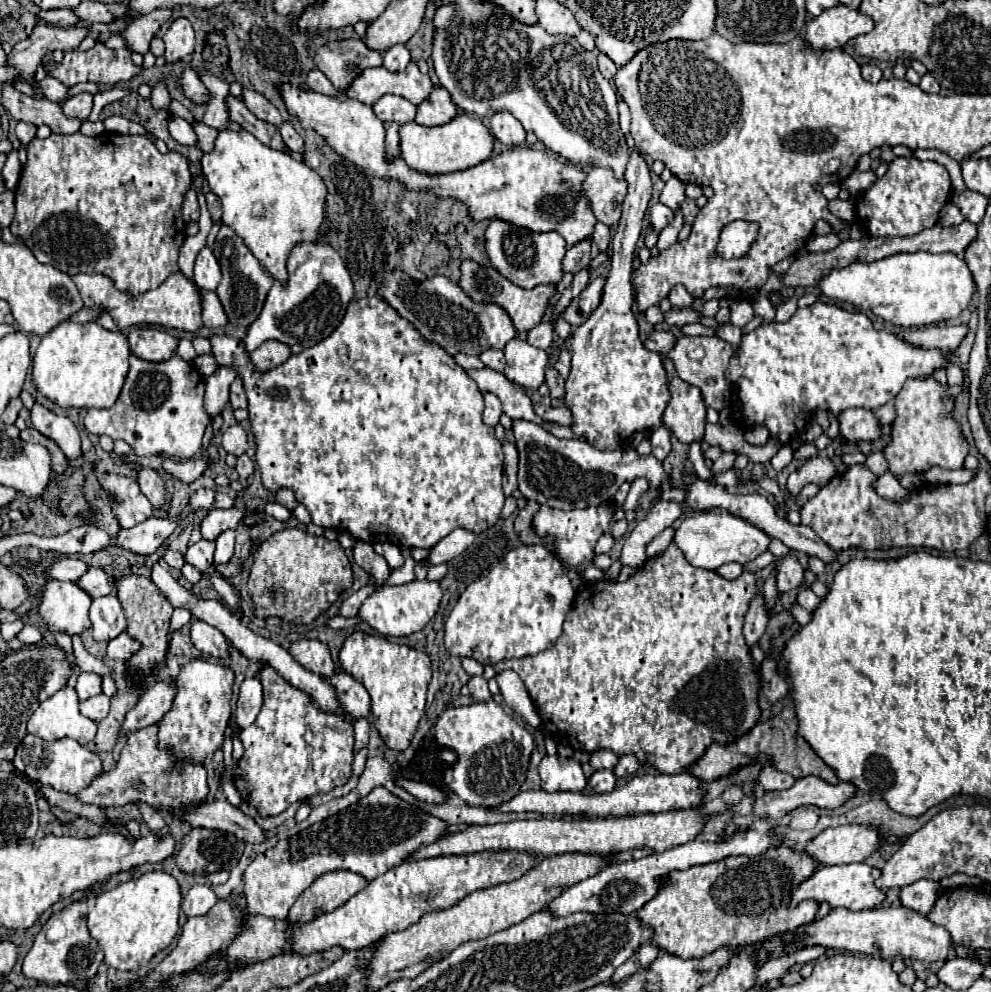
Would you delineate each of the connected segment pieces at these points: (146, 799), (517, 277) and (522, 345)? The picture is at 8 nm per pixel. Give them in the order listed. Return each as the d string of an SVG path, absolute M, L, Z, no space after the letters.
M155 723L131 733L115 767L109 773L101 773L99 777L95 777L89 787L77 793L77 799L81 803L91 803L99 807L149 803L157 809L181 809L205 801L209 793L205 767L201 763L179 761L173 755L173 749L161 749L157 741L157 729L159 727Z
M491 219L485 231L485 251L491 265L511 283L523 289L533 289L535 285L541 285L541 283L559 283L563 277L561 261L567 249L565 249L563 237L559 237L559 233L555 231L531 233L525 227L517 227L501 219Z
M513 339L505 345L505 377L525 389L539 389L545 381L545 369L549 365L549 355L543 349L531 347L523 339Z

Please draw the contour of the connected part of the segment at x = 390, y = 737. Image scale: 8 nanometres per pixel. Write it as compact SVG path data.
M353 631L341 651L339 661L343 671L361 681L371 697L373 725L379 731L387 747L403 751L409 747L419 719L425 713L425 693L431 681L431 659L423 651L415 651L407 645L395 645L381 635L367 635L363 631Z

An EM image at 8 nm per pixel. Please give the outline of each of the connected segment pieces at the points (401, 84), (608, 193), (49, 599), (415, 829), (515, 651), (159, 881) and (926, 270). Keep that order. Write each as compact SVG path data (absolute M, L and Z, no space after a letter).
M411 61L405 71L391 73L385 67L365 69L345 91L347 97L373 105L379 97L393 93L409 99L413 105L423 103L433 91L433 81L429 75L421 73Z
M591 167L583 181L583 195L587 197L589 209L597 217L597 221L613 227L621 217L621 203L627 193L627 183L615 181L611 177L611 169Z
M55 579L45 581L41 593L43 595L35 611L49 631L81 635L91 627L91 597L87 597L87 593L83 593L83 589L79 589L75 583Z
M375 787L367 797L339 811L305 831L279 841L273 849L261 853L245 869L247 909L251 915L265 915L269 919L285 919L289 907L317 877L329 871L347 869L363 875L367 881L377 879L391 867L405 863L421 845L455 833L455 829L425 811L405 803L389 793L385 787Z
M523 545L511 549L501 563L497 563L487 577L473 581L457 599L445 621L445 647L451 655L471 657L481 665L495 665L503 659L535 655L549 649L563 631L563 621L571 609L575 589L563 573L561 563L545 545Z
M163 871L145 873L139 879L131 879L97 895L95 907L87 915L87 927L91 939L95 939L105 953L103 963L119 971L137 971L147 965L155 953L169 947L179 931L177 917L181 899L177 881Z
M895 253L891 257L863 263L853 261L847 267L833 267L817 281L817 287L829 299L851 303L855 309L871 309L877 317L901 327L923 327L957 317L971 301L975 281L965 261L955 253Z

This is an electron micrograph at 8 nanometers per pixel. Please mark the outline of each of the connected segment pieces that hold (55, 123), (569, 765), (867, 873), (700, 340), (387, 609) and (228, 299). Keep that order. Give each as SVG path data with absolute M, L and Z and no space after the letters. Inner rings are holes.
M13 83L3 85L3 107L9 111L9 115L17 121L27 121L33 125L49 125L53 133L71 135L77 133L81 127L79 119L63 117L61 105L53 103L49 99L35 99L29 95L23 95L13 87Z
M545 755L539 763L539 779L545 791L581 791L587 785L581 765L571 757Z
M851 863L851 865L821 865L819 871L809 877L795 893L791 905L799 905L805 899L815 901L827 901L831 907L847 907L851 911L865 911L879 907L885 901L885 891L875 885L875 879L881 877L881 871L877 867L871 867L867 863Z
M681 337L679 345L675 345L675 349L671 349L671 353L667 353L667 357L675 363L675 369L683 381L701 389L707 407L713 407L719 411L729 405L731 389L729 389L725 371L727 371L729 359L731 359L731 345L727 341L723 341L719 337ZM699 347L705 351L703 357L701 359L691 357L691 353L695 353Z
M411 581L405 585L377 585L375 591L363 601L357 617L369 623L375 631L387 637L403 637L423 629L435 615L443 591L435 581Z
M221 225L215 245L213 245L213 253L215 253L215 257L221 265L221 273L223 273L223 279L217 287L217 297L225 309L225 315L231 325L249 327L259 317L265 297L273 285L273 279L267 275L267 271L259 265L255 255L245 247L243 239L229 225Z

